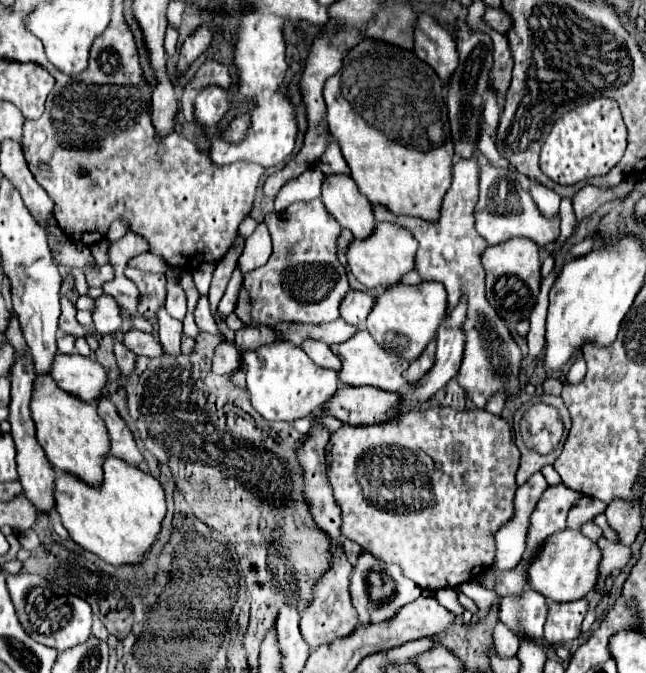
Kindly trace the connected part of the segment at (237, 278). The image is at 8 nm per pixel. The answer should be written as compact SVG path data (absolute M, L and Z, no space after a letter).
M238 268L234 270L230 282L228 282L228 288L218 304L218 312L222 316L228 316L230 312L234 312L234 306L236 306L236 298L238 298L238 290L240 290L240 284L242 284L242 274L238 272Z

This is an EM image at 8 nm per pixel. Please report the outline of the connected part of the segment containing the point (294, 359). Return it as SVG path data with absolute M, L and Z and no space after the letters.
M272 342L256 350L246 350L242 352L242 360L248 368L246 384L250 402L266 420L294 422L298 418L306 418L318 406L328 402L338 388L338 374L330 368L316 366L306 352L292 342Z

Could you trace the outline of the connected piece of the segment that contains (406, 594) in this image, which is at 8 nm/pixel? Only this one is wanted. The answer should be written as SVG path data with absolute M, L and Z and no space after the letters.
M362 550L358 554L358 558L354 560L352 576L350 576L350 596L352 596L354 608L360 616L360 622L362 620L390 620L390 616L394 616L394 612L398 612L398 608L402 608L402 604L416 600L420 596L420 592L422 590L402 574L400 566L388 564L388 562L376 558L368 550Z

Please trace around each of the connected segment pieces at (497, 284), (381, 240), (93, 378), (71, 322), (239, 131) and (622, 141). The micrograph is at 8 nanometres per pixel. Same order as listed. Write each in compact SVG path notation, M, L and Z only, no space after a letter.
M510 238L502 244L488 246L482 254L486 268L486 300L508 324L526 320L536 306L540 292L540 250L528 238Z
M376 224L376 230L366 240L354 240L348 250L348 264L352 274L362 282L366 288L390 288L396 286L404 274L414 270L414 256L416 256L418 242L406 228L398 228L396 224Z
M58 354L52 378L64 392L78 396L82 402L96 402L106 396L106 370L96 360L80 354Z
M62 296L62 314L60 314L60 330L70 336L88 336L90 330L76 322L76 308L74 304Z
M244 114L244 116L238 116L238 118L234 118L234 120L230 122L228 130L224 132L224 138L226 138L228 142L238 142L238 140L242 140L242 136L246 134L246 128L248 128L248 116L246 116L246 114Z
M600 96L576 106L574 110L562 114L540 152L540 168L558 184L576 184L580 180L602 176L616 166L626 150L626 126L620 116L620 108L614 100Z

